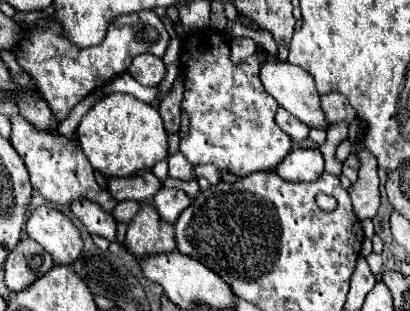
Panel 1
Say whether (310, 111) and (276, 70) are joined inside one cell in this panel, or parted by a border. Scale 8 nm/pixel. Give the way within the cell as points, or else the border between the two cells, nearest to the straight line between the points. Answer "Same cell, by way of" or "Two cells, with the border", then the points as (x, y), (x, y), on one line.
Same cell, by way of (307, 112)

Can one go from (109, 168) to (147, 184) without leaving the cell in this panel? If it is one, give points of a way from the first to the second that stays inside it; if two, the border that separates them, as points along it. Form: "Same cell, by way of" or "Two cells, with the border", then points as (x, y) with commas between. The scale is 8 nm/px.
Two cells, with the border (107, 177), (128, 178), (130, 175), (135, 175), (136, 173), (141, 173), (145, 170), (150, 170)

